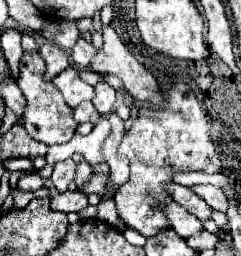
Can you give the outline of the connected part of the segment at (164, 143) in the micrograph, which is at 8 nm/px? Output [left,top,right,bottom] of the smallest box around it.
[114,83,224,237]

